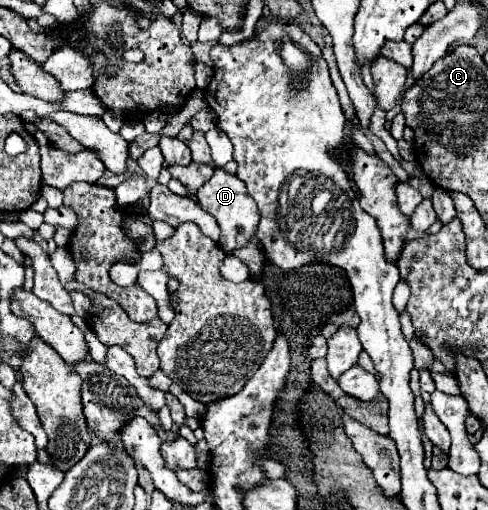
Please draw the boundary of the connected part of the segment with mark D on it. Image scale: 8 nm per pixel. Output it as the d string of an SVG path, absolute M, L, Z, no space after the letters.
M216 167L214 169L214 175L210 177L210 181L206 181L198 193L198 203L204 211L208 211L210 215L216 217L220 229L222 229L222 237L220 237L220 247L226 251L226 253L232 253L236 247L242 247L254 233L256 233L256 225L258 225L258 207L256 207L256 201L248 195L246 191L246 185L234 175L234 173L228 173L224 171L222 167Z

